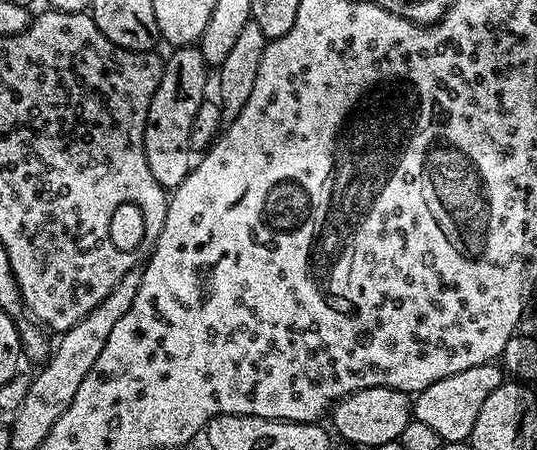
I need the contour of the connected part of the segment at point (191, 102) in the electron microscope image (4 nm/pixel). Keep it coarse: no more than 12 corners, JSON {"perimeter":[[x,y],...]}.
{"perimeter":[[176,47],[149,105],[145,161],[174,189],[197,162],[189,145],[209,68]]}

